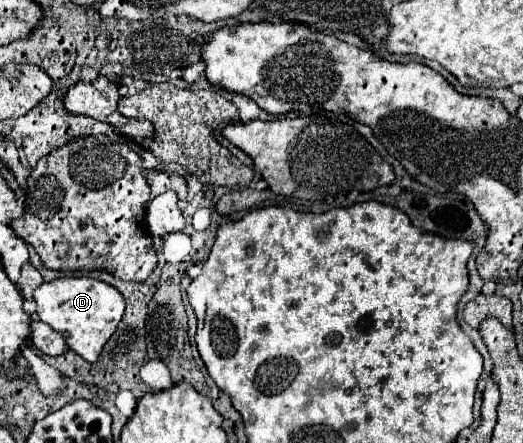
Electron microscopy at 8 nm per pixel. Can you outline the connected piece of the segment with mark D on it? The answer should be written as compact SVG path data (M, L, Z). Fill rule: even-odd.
M67 277L43 283L35 289L33 299L37 303L37 317L63 333L69 349L87 361L99 359L103 345L115 333L125 311L125 299L115 287L89 277Z

